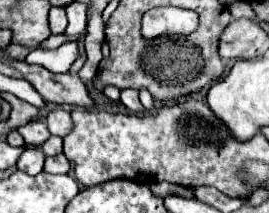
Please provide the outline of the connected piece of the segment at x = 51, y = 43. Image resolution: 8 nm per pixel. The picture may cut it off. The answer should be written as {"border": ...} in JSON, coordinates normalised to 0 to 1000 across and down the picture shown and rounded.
{"border":[[[238,160],[186,164],[182,178],[175,178],[167,192],[160,192],[149,207],[145,225],[152,225],[152,230],[204,230],[245,197],[283,192],[286,183],[290,178],[283,178],[283,174],[253,174]]]}

